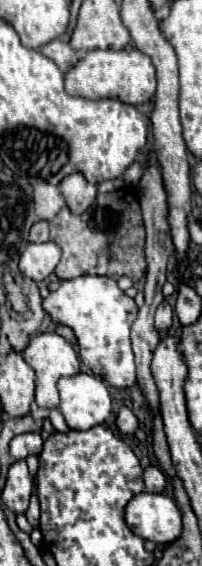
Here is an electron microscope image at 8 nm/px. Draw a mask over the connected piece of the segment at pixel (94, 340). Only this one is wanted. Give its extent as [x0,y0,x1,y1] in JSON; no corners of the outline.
[43,275,139,389]

